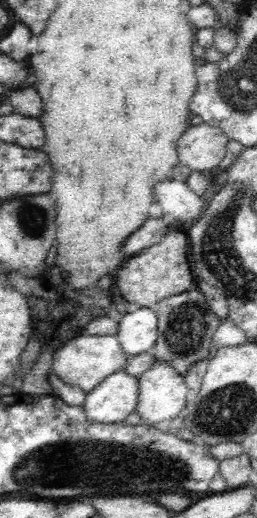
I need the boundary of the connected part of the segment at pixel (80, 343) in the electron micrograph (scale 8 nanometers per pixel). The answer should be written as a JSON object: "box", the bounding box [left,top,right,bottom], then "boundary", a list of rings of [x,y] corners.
{"box":[51,333,129,394],"boundary":[[[78,333],[66,340],[54,353],[51,372],[68,386],[78,386],[88,394],[110,374],[124,371],[128,357],[129,354],[122,349],[116,335],[92,336]]]}

